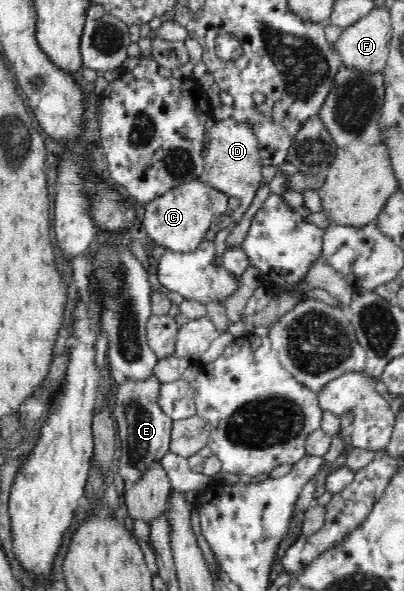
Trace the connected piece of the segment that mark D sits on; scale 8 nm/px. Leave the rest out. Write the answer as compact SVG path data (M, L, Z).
M233 117L222 121L213 121L207 129L209 143L204 152L205 172L203 180L210 188L214 187L229 197L240 198L243 208L253 201L262 182L262 163L260 162L259 144L254 131L243 122Z

